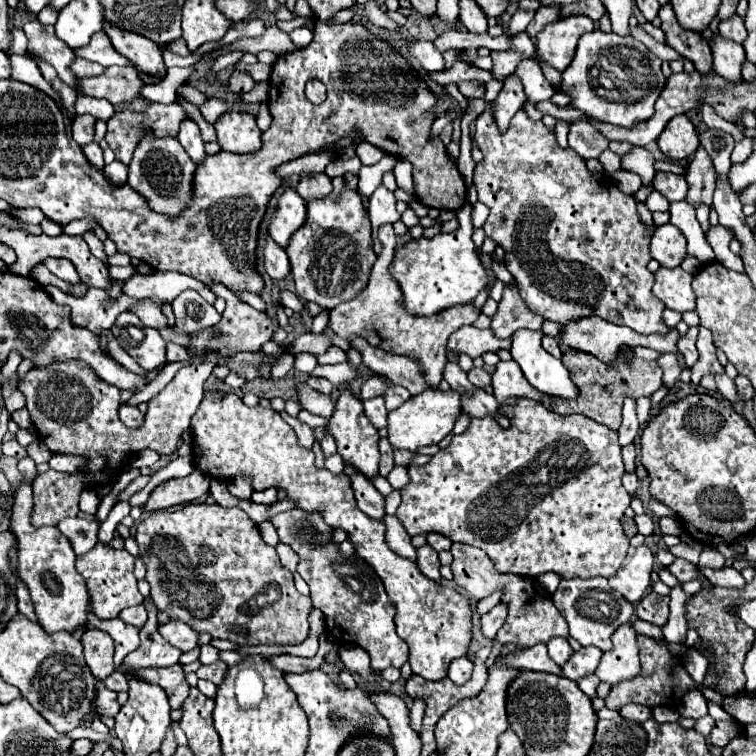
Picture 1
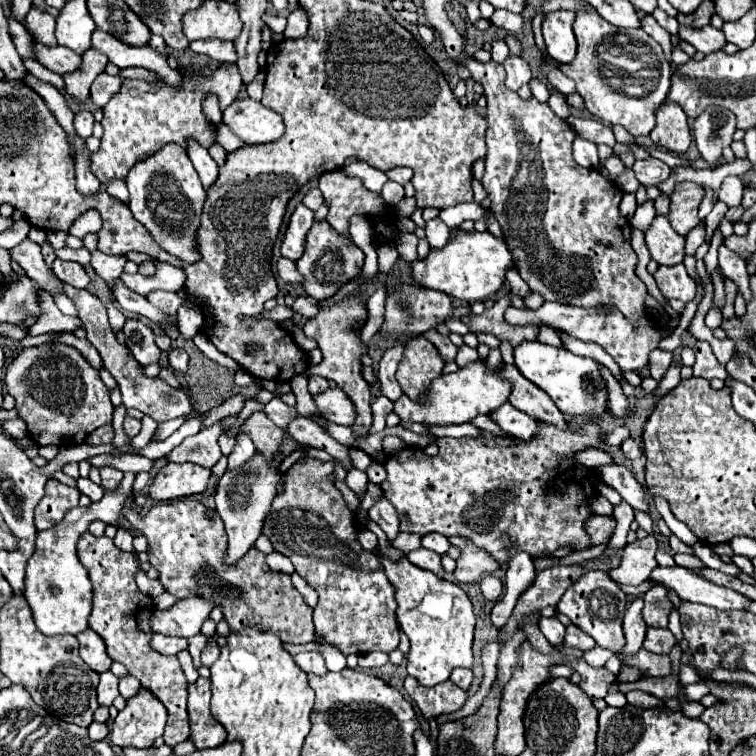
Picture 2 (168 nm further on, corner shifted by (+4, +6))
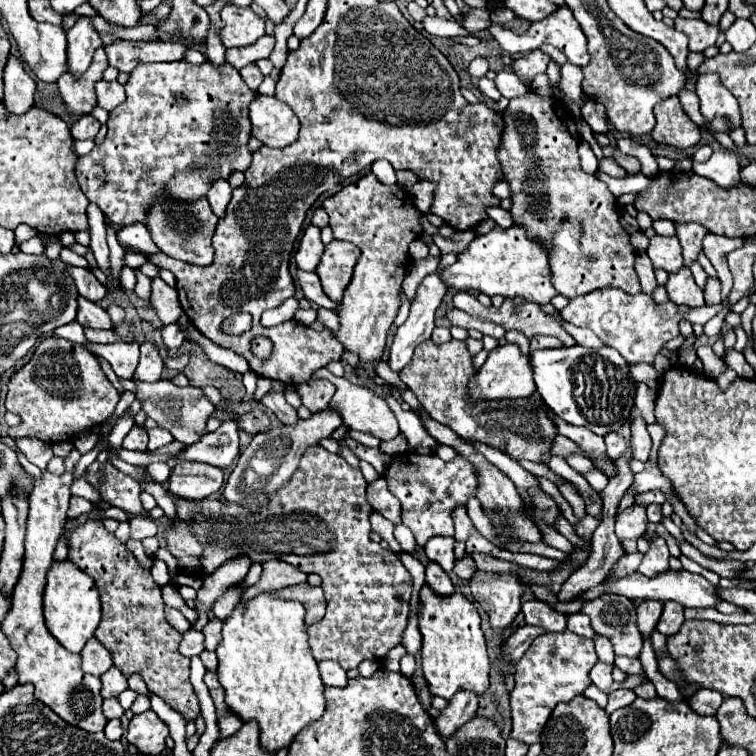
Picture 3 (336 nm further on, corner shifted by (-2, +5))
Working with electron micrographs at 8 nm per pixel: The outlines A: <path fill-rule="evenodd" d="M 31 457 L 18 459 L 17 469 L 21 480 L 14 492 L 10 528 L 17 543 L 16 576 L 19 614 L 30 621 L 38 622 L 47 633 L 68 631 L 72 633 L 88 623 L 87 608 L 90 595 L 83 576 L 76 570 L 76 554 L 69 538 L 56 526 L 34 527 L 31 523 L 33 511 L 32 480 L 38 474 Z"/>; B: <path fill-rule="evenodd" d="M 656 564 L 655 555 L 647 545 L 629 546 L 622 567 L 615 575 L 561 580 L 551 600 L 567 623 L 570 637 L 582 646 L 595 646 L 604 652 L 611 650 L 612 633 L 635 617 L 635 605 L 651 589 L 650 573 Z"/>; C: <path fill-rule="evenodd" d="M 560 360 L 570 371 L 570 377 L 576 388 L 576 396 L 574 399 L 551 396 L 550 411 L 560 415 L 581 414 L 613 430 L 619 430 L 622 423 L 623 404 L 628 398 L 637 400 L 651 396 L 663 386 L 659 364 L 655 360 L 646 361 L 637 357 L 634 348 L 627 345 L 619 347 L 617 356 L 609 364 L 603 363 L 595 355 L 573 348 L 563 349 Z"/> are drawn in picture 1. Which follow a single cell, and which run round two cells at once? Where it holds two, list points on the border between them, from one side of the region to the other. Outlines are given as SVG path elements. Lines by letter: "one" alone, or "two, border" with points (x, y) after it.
A: two, border (18, 580), (21, 581), (28, 591), (38, 621)
B: two, border (608, 578), (608, 584), (634, 605)
C: one

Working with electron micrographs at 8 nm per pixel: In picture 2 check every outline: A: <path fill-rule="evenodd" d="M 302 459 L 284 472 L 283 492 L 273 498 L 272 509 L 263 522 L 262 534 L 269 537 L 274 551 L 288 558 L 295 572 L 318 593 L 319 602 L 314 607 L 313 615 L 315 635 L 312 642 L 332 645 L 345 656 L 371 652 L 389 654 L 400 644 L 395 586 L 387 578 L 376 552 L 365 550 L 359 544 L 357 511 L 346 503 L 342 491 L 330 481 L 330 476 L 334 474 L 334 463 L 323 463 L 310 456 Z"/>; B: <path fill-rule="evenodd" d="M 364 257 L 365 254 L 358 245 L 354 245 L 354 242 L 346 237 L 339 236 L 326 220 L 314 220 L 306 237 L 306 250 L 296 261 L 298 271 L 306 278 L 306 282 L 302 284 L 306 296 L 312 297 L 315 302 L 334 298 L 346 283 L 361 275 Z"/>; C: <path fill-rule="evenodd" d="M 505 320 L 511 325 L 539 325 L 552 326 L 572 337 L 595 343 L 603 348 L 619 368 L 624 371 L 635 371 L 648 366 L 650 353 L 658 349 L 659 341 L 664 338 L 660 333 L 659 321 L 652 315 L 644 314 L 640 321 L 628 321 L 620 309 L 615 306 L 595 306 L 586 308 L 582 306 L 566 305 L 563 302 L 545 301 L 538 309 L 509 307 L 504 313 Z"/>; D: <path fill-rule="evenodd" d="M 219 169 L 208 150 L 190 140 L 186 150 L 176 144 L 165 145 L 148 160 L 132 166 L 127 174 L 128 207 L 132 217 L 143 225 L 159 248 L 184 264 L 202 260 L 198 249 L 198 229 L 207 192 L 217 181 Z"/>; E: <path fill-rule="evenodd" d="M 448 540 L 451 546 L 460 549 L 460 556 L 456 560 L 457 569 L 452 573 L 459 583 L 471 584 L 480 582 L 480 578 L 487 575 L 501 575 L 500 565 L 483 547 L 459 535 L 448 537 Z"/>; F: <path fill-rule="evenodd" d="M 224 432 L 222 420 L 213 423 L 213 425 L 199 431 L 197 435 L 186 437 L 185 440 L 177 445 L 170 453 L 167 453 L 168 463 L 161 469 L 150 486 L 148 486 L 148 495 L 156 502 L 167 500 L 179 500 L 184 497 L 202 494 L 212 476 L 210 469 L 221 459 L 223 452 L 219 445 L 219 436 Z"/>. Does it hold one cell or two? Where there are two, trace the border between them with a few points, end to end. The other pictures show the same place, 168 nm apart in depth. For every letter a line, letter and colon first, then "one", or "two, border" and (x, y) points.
A: one
B: one
C: one
D: two, border (186, 150), (186, 155), (198, 176), (199, 183), (206, 192)
E: one
F: two, border (168, 462), (195, 462), (209, 470)

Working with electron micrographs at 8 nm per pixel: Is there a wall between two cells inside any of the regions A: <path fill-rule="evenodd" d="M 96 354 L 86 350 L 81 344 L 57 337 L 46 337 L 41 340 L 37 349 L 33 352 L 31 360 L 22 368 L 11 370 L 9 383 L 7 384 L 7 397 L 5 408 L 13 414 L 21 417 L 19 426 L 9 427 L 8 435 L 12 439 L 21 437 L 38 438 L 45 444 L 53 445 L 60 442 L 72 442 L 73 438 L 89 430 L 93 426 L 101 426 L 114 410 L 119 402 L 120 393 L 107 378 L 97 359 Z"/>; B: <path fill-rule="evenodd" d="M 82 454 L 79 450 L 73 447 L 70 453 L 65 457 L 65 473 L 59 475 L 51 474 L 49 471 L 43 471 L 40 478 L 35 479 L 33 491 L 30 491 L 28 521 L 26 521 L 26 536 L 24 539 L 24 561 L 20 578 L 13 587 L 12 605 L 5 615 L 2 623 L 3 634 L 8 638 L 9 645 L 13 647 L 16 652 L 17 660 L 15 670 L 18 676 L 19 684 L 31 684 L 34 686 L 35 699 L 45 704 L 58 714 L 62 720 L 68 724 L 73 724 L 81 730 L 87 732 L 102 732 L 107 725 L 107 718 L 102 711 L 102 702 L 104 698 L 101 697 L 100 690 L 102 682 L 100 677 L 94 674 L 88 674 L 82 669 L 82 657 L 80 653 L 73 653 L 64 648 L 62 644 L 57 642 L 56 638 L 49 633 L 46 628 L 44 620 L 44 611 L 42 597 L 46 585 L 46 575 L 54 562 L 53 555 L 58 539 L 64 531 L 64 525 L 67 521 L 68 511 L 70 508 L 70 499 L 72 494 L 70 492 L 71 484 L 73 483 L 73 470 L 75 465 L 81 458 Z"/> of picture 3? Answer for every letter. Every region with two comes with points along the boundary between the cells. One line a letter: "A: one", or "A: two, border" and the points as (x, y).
A: one
B: one

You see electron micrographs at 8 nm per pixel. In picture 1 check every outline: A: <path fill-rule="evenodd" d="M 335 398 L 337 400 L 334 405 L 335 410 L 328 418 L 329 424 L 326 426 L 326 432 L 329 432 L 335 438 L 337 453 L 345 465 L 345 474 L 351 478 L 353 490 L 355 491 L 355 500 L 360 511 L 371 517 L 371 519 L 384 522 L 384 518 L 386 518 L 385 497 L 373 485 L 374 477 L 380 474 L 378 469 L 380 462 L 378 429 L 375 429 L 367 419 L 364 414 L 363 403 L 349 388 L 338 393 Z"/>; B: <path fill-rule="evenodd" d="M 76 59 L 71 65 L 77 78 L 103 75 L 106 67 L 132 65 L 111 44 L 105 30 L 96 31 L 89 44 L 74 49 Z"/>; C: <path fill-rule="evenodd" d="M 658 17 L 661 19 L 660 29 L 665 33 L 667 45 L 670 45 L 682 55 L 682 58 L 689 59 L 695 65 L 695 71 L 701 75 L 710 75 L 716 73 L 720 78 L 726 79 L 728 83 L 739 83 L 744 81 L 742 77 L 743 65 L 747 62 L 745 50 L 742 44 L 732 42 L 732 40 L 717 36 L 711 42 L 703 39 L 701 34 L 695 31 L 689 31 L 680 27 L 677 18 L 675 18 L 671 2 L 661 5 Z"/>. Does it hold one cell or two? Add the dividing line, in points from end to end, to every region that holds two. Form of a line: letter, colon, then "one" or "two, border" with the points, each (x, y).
A: two, border (345, 465), (349, 465), (372, 482)
B: two, border (76, 57), (98, 62), (105, 68)
C: two, border (711, 42), (709, 46), (712, 57), (712, 69), (714, 71)

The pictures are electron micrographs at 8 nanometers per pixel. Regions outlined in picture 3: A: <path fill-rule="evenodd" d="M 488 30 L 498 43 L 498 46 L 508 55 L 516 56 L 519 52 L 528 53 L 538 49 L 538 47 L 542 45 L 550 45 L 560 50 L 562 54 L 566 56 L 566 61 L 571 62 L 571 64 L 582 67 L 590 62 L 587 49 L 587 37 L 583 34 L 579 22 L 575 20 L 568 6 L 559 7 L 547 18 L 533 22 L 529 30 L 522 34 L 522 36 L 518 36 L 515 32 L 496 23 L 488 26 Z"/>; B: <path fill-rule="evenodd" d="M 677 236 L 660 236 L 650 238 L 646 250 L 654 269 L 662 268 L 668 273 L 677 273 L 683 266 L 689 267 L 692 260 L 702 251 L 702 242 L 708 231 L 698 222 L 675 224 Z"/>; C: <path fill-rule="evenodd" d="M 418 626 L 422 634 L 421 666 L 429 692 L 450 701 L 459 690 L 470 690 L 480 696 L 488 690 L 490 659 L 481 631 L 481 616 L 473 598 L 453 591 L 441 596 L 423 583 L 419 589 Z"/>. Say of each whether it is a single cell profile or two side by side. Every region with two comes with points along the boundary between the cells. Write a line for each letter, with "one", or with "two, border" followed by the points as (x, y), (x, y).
A: one
B: two, border (677, 236), (681, 250), (684, 264)
C: one

